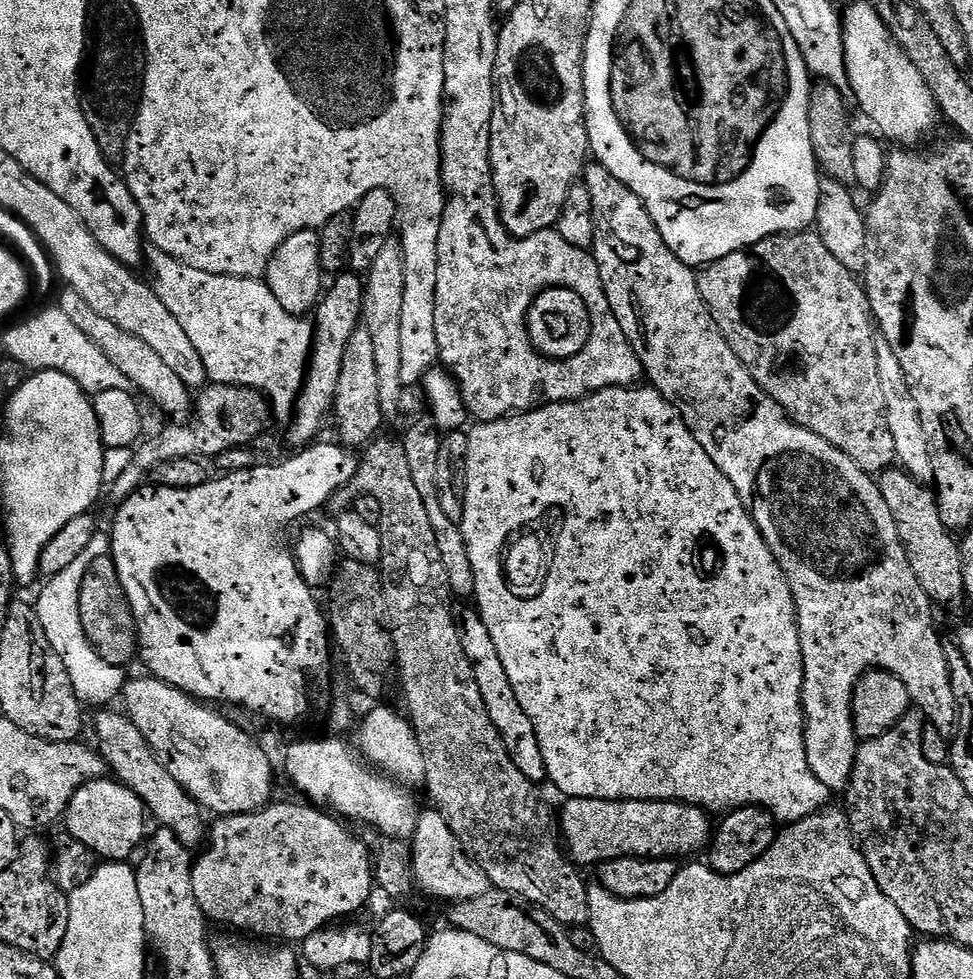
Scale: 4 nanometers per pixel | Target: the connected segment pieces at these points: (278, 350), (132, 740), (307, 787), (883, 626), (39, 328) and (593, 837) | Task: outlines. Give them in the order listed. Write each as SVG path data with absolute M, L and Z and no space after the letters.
M157 248L147 253L147 264L152 271L150 283L158 298L162 298L162 306L166 306L166 310L170 310L170 314L174 314L182 329L186 330L187 337L202 358L209 381L262 392L268 397L273 417L277 421L291 421L312 356L313 321L303 316L291 316L282 308L282 302L274 298L270 286L263 279L206 274L206 270L194 270L194 266L186 266Z
M112 710L97 711L100 713L96 716L96 741L94 741L105 765L111 770L111 773L113 770L112 774L117 781L124 784L141 799L144 807L147 808L147 815L153 821L156 819L155 823L159 827L169 828L178 838L178 842L182 842L182 846L186 846L190 850L199 849L206 840L205 813L200 805L170 774L170 770L166 770L166 766L162 766L162 762L158 762L150 742L146 742L146 738L142 738L142 730L138 730L138 726L134 726L132 719L123 711L108 711Z
M344 738L336 739L340 740L300 740L297 744L290 745L284 756L285 774L300 791L309 796L305 797L313 805L323 806L345 821L365 820L372 824L368 826L382 836L411 841L412 835L416 833L422 808L416 805L415 798L407 792L409 789L403 783L373 770L358 752L356 757L355 750Z
M598 162L589 163L585 167L582 173L582 183L586 186L586 190L590 190L590 199L594 201L596 241L593 242L590 251L598 262L598 270L602 274L602 286L606 290L606 298L610 302L610 308L614 310L614 318L618 318L618 323L626 333L626 338L630 338L630 346L634 346L634 350L644 367L647 383L651 387L657 388L676 407L678 414L694 434L694 438L698 438L698 446L702 446L702 450L706 450L706 454L710 454L710 458L714 458L714 466L718 466L718 470L722 470L722 474L726 474L726 478L730 478L734 490L738 490L738 494L751 512L752 520L758 526L766 546L774 554L776 561L780 563L780 569L788 580L792 597L796 603L796 621L802 646L804 741L806 742L806 756L810 762L810 768L814 770L814 776L828 788L829 793L847 793L848 783L852 781L856 766L856 749L858 747L856 731L852 725L852 695L856 691L857 682L867 672L873 670L883 670L897 676L911 694L915 707L921 708L924 712L925 721L931 727L938 729L943 736L951 737L956 730L956 703L954 702L954 690L950 690L950 674L944 653L945 641L940 640L939 634L936 633L936 624L932 621L934 603L927 596L926 590L922 588L910 568L910 561L906 556L903 541L898 534L898 526L894 522L890 507L886 504L886 498L880 493L877 481L869 473L863 472L858 466L858 462L854 462L846 454L842 454L842 450L830 446L830 442L826 442L826 438L818 438L818 434L795 424L782 410L782 406L778 406L778 402L774 402L760 389L758 382L754 382L754 378L750 374L750 370L746 370L742 358L738 358L738 354L734 354L734 350L730 350L730 342L726 342L722 330L718 330L718 326L700 293L697 273L684 264L682 258L678 258L678 254L674 254L674 250L670 250L670 246L666 246L658 226L646 210L642 198L638 198L638 194L634 194L634 190L630 190L622 181L614 178L614 174L610 174L610 170L606 170L606 166L602 166Z
M52 306L14 325L5 334L4 344L8 347L7 355L18 361L23 368L37 372L64 372L87 394L108 390L129 391L133 387L130 378L126 378L126 374L122 374L110 362L110 358L106 358L106 354L102 354L102 350L98 350L98 346L94 346L94 342L90 342L82 330L78 330L78 326L74 326L74 322L62 314L58 306Z
M568 798L564 809L558 812L560 830L566 851L573 864L599 866L614 858L650 858L651 860L676 860L691 852L707 849L714 835L714 820L703 808L683 804L681 800L599 800L598 798Z

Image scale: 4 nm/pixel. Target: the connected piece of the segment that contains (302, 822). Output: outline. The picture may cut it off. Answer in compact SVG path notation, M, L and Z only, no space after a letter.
M273 802L266 808L261 808L258 812L248 812L246 815L226 816L217 819L216 825L211 825L210 839L206 847L195 857L192 865L192 885L194 886L194 898L198 898L198 906L202 914L213 925L225 924L225 929L235 930L240 934L251 934L256 938L267 938L272 942L292 942L296 940L303 942L316 932L322 932L333 922L340 922L343 916L352 916L374 893L374 877L372 874L372 859L368 850L368 845L363 839L360 840L352 832L347 832L335 815L313 806L311 803L304 804L279 804Z

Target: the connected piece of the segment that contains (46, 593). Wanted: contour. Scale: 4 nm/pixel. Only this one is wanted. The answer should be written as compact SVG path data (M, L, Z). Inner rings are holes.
M97 538L78 554L78 562L66 566L62 574L51 577L48 584L40 592L40 597L34 600L34 607L38 618L42 622L42 630L46 630L46 638L62 658L62 666L66 666L66 674L70 674L70 682L76 691L76 697L80 700L81 705L100 704L96 706L108 706L112 699L119 697L123 693L126 683L126 674L124 668L114 666L94 650L90 638L86 638L86 630L82 628L82 614L80 613L80 591L82 582L86 579L86 570L100 556L107 556L110 552L110 544L107 539Z

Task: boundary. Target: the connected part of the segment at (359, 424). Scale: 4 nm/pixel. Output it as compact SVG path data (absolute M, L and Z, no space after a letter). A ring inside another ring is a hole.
M363 326L358 327L351 337L342 361L342 372L338 382L338 394L336 395L336 407L334 409L334 420L340 423L339 443L349 450L360 450L371 444L373 440L381 435L380 427L386 423L386 417L382 410L382 402L378 398L378 369L375 367L374 341L370 330Z

